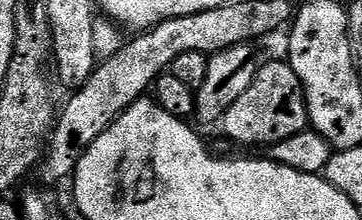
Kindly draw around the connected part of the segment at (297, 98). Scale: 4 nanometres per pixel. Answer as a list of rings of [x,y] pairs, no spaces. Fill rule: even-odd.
[[[264,62],[257,77],[249,89],[225,113],[221,130],[235,143],[244,143],[247,147],[270,149],[275,143],[285,141],[297,133],[308,130],[307,102],[303,96],[303,86],[293,73],[290,63]]]

